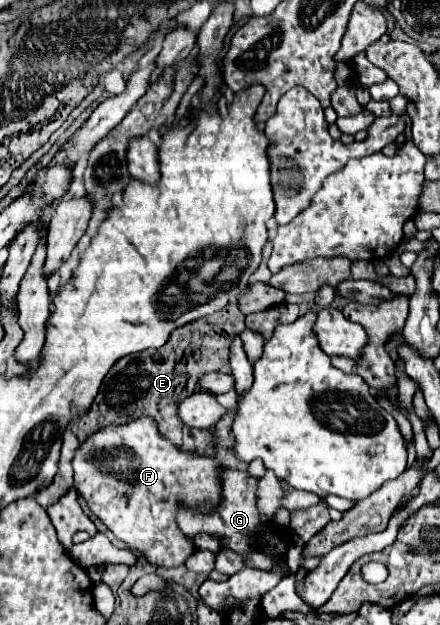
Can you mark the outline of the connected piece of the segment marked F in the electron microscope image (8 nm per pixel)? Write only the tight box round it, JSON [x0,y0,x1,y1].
[74,415,222,569]

